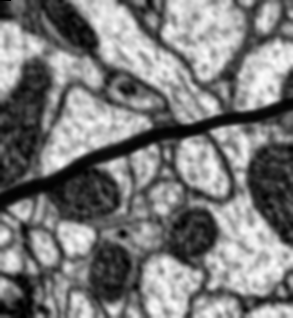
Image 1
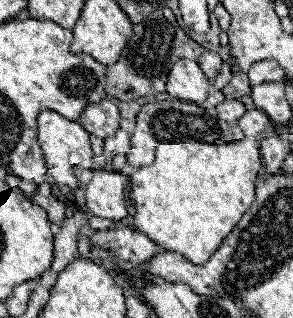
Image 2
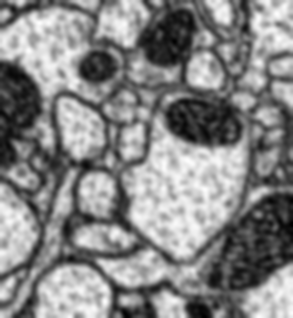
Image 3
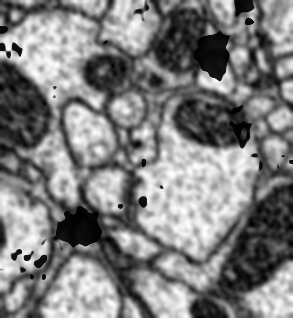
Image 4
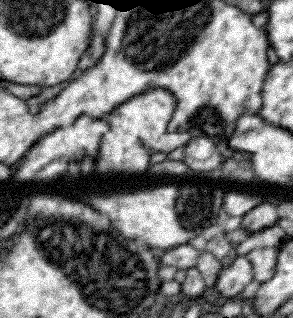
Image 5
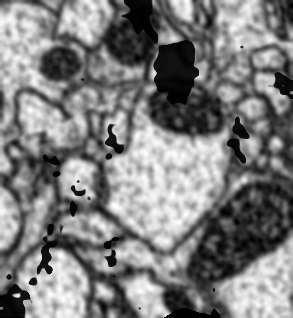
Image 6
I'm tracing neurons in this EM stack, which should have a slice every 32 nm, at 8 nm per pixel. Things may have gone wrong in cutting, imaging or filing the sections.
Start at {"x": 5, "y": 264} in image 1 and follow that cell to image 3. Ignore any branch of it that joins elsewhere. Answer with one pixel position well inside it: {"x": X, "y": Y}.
{"x": 286, "y": 67}

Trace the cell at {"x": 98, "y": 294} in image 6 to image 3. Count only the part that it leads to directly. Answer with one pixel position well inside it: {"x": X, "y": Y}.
{"x": 128, "y": 303}

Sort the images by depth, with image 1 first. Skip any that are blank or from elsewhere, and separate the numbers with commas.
1, 5, 4, 2, 6, 3

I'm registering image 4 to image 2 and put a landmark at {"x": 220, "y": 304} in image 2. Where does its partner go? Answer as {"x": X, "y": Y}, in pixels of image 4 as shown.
{"x": 216, "y": 304}

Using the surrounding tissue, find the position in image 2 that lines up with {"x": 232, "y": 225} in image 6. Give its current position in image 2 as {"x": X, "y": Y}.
{"x": 262, "y": 234}

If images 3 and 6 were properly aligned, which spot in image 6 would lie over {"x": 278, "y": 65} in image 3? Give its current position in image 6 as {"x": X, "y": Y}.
{"x": 260, "y": 57}

